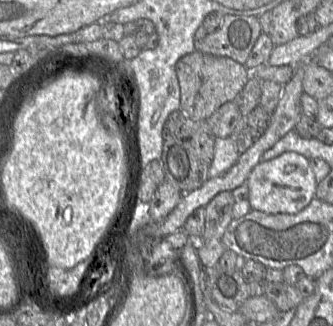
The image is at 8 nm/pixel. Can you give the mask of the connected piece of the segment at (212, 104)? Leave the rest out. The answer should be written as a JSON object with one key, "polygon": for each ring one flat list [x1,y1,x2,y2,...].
{"polygon":[[194,51,175,64,180,87,180,110,192,120,206,120,220,106,233,101,244,88,252,72,228,57]]}

